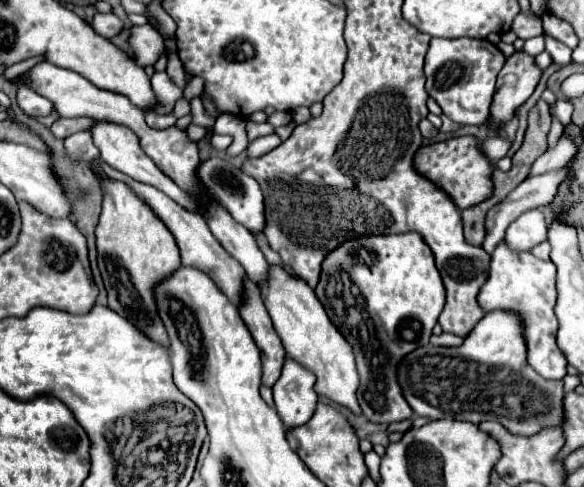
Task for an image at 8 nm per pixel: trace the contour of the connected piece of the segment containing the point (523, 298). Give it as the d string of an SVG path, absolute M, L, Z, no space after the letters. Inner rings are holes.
M498 244L492 252L490 272L486 284L480 288L478 304L484 312L504 310L520 316L522 334L528 348L528 364L548 380L562 380L566 376L566 356L556 344L558 318L554 314L556 306L556 266L548 260L538 260L530 252L510 252L506 244Z

